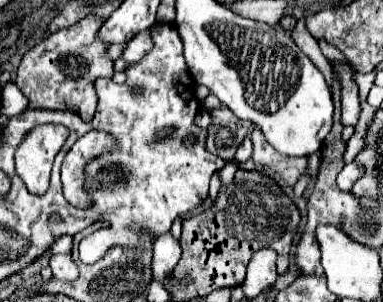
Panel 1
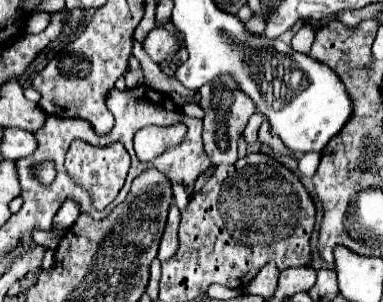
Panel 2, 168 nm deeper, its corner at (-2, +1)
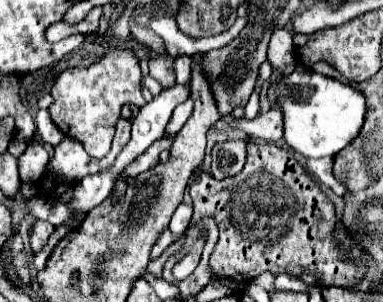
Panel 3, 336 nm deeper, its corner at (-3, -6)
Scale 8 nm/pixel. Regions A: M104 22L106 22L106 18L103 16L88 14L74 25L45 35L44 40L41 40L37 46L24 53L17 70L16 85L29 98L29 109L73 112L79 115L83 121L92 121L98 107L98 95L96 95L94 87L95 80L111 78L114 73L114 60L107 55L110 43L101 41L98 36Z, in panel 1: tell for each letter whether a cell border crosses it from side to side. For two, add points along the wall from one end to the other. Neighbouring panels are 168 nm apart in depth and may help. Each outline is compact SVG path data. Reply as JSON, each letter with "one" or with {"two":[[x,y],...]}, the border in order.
{"A":"one"}

